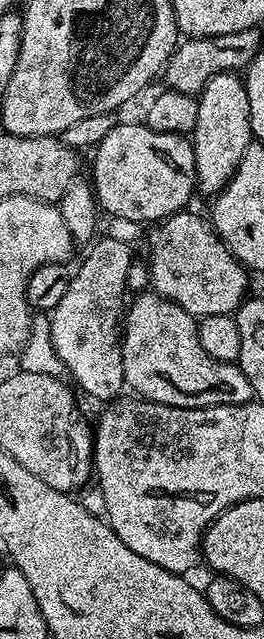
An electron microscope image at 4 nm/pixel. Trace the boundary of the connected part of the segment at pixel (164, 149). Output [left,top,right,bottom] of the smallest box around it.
[90,122,197,224]

